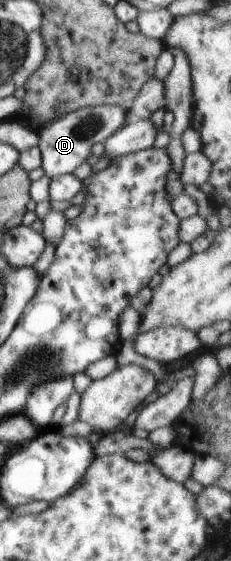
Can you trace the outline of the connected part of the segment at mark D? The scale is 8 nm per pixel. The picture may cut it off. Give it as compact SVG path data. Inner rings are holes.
M108 104L108 105L94 105L93 107L82 108L76 112L64 114L62 118L50 122L38 129L37 135L39 137L39 148L42 158L42 168L44 175L48 178L55 178L56 176L63 176L73 173L87 158L91 155L91 148L96 143L105 143L111 135L115 134L117 128L122 128L126 125L128 120L128 107L124 104Z

